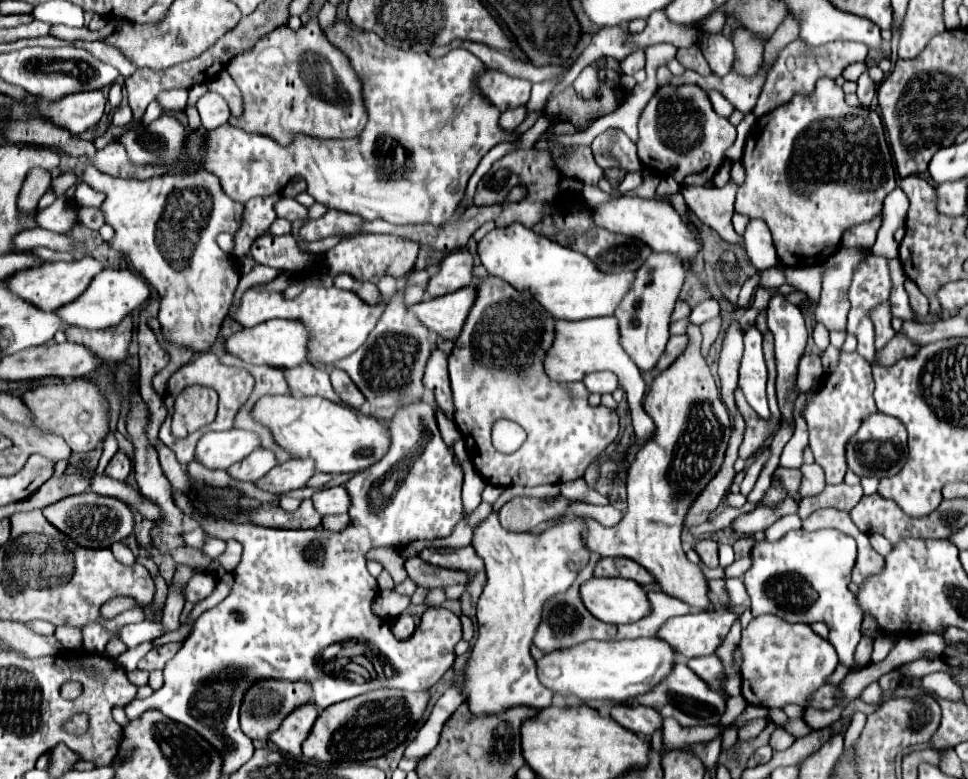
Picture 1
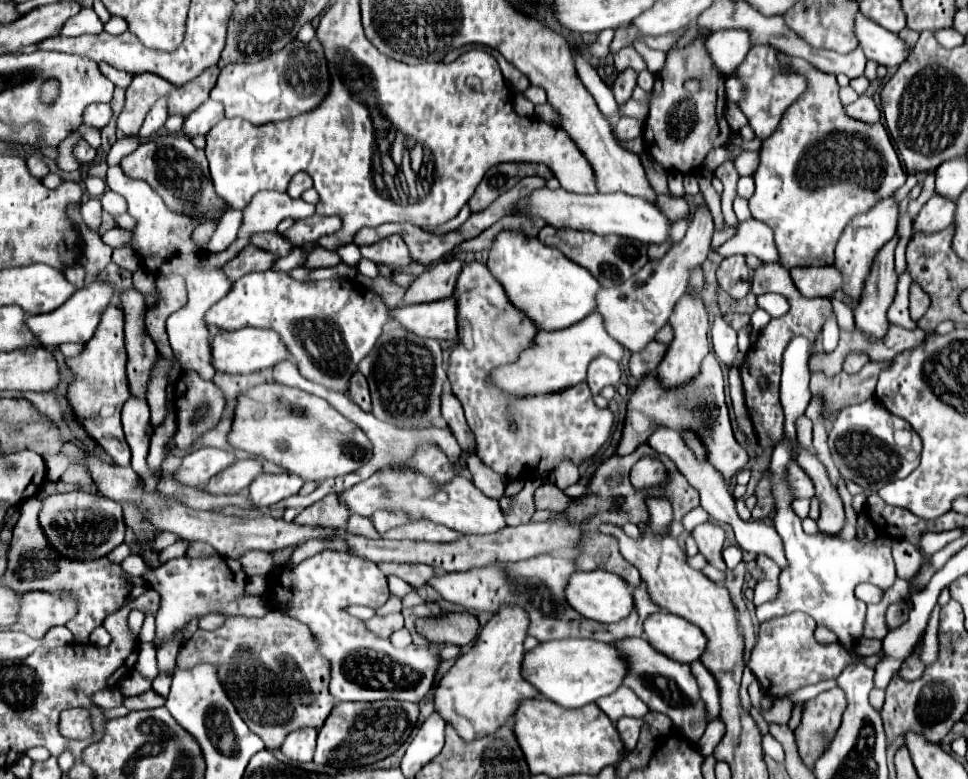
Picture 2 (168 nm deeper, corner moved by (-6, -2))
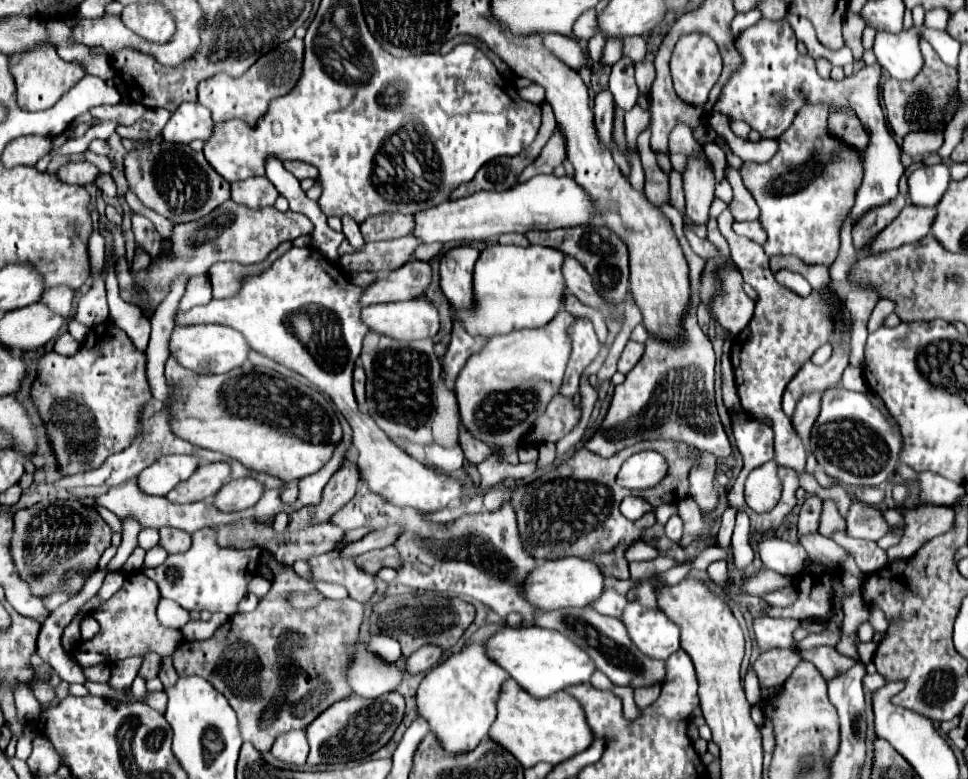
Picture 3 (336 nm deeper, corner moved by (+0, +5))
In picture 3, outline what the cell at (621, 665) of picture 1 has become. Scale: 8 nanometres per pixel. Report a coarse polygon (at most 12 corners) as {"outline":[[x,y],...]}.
{"outline":[[504,626],[484,650],[536,698],[596,670],[566,636]]}

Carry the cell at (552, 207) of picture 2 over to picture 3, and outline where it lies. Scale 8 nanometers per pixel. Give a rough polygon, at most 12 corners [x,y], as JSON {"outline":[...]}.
{"outline":[[534,176],[414,214],[422,244],[588,224],[574,178]]}

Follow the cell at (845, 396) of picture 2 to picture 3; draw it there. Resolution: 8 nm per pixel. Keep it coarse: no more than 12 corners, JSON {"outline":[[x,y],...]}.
{"outline":[[820,392],[804,396],[792,426],[804,444],[820,412]]}

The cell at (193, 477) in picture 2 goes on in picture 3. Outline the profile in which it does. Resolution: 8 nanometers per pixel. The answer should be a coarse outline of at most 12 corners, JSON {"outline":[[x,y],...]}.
{"outline":[[164,456],[138,474],[144,494],[166,496],[188,480],[196,456]]}

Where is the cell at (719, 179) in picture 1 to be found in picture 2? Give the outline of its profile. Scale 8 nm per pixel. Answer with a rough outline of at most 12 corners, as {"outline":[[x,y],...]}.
{"outline":[[744,151],[736,161],[738,175],[752,175],[758,151]]}

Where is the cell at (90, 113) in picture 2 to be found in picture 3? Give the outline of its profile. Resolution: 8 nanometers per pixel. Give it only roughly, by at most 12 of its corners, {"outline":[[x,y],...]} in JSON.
{"outline":[[142,104],[92,108],[98,120],[132,126],[144,112]]}

